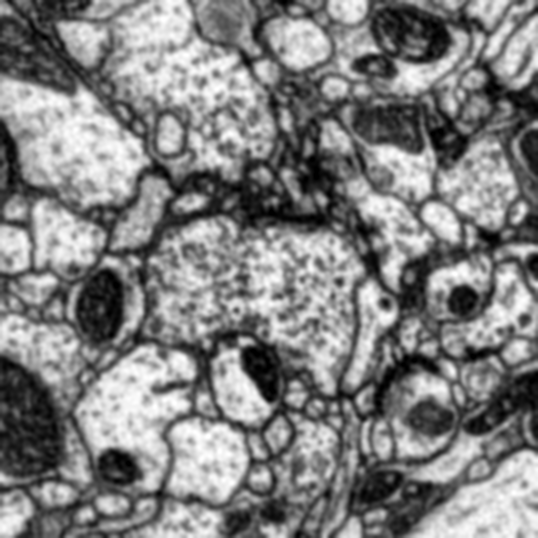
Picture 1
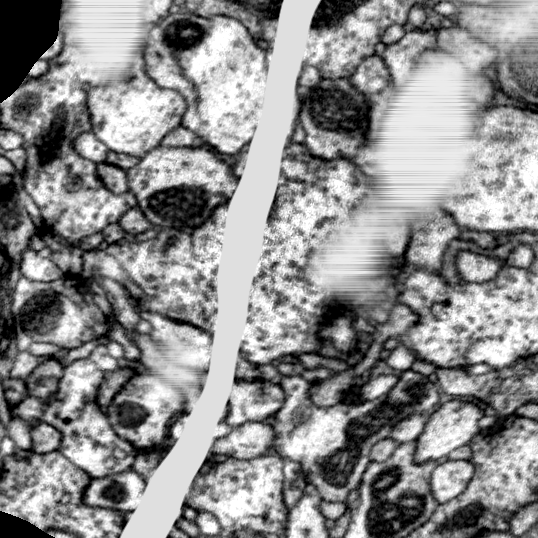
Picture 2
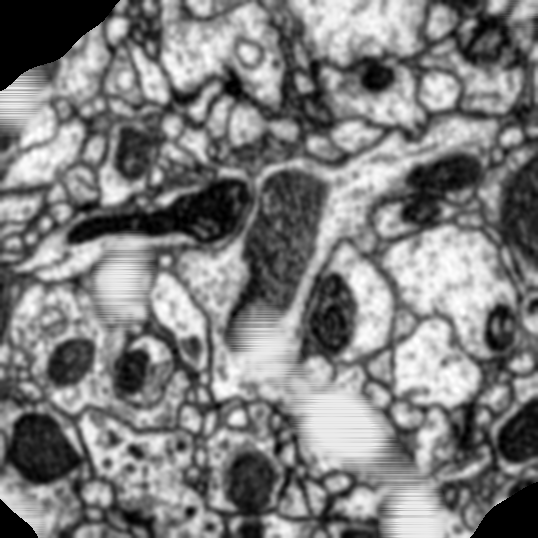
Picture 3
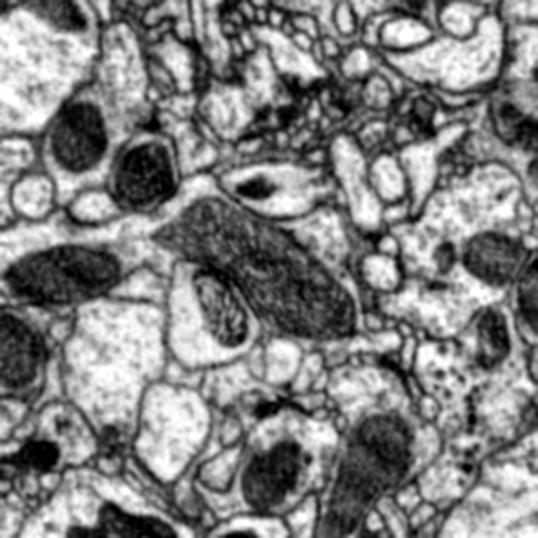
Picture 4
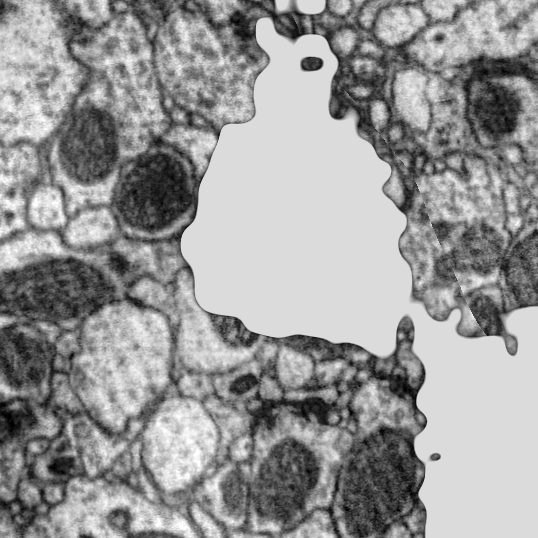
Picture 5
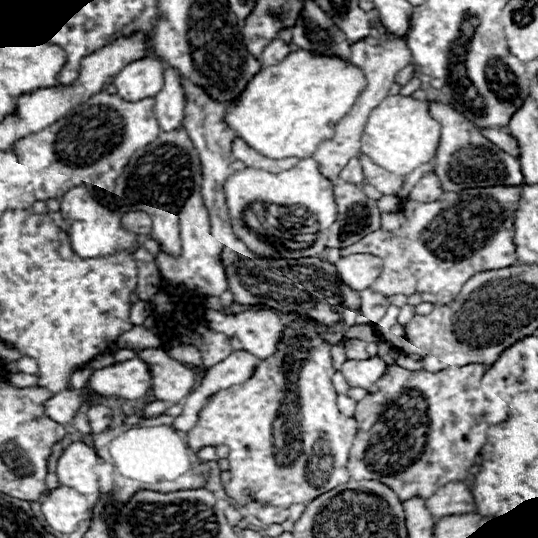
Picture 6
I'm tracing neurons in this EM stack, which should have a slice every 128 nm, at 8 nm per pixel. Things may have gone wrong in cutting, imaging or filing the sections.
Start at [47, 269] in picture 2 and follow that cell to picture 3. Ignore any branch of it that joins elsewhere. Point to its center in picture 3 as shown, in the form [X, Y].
[291, 504]

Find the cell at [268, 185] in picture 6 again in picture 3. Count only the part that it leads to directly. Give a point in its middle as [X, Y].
[371, 294]

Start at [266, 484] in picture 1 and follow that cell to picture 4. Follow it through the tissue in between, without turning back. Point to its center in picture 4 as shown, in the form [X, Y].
[218, 474]

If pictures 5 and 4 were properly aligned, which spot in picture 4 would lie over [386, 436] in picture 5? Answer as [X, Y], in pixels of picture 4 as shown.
[375, 421]

